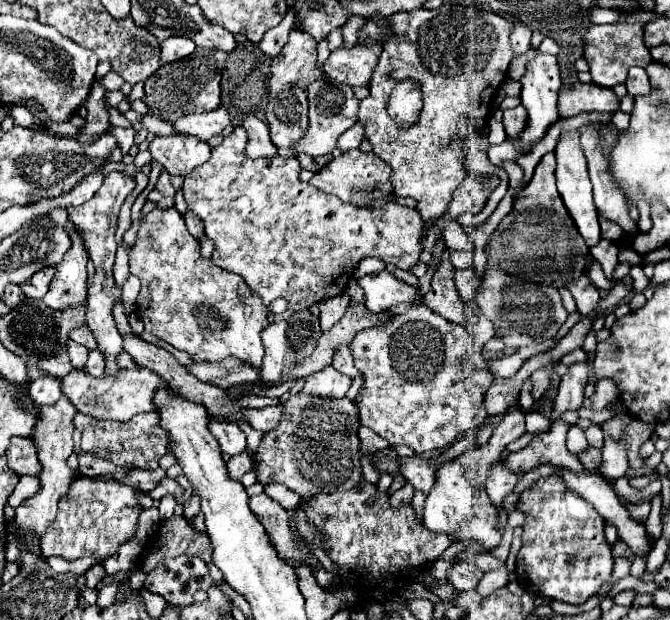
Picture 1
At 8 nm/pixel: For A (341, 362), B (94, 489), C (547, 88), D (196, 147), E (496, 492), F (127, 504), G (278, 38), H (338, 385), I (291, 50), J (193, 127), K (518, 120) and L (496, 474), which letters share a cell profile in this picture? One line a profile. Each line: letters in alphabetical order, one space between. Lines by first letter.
A
B F
C
D
E L
G
H
I
J
K

